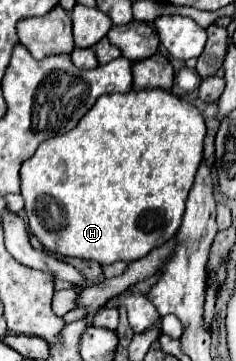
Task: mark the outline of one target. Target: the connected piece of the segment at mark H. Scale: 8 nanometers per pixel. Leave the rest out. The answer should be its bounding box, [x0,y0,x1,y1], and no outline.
[20,89,206,265]

